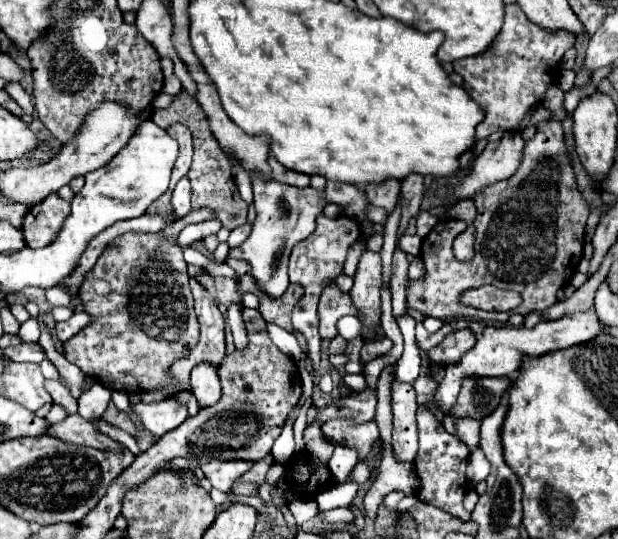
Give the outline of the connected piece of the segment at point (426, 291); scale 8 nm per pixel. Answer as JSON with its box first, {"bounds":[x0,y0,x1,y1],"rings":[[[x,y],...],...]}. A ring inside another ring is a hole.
{"bounds":[406,120,590,322],"rings":[[[558,120],[552,122],[542,122],[538,124],[538,132],[532,140],[526,142],[524,148],[524,160],[520,164],[520,168],[516,170],[516,174],[508,180],[496,182],[488,188],[482,188],[480,192],[476,192],[472,196],[474,204],[476,204],[476,218],[474,218],[474,258],[468,262],[460,262],[456,260],[456,256],[452,254],[452,242],[458,234],[462,234],[466,230],[466,224],[462,220],[440,220],[432,232],[424,238],[422,242],[422,262],[426,266],[426,278],[422,282],[412,282],[406,290],[408,294],[408,304],[420,312],[424,312],[426,316],[434,316],[434,318],[450,318],[450,316],[474,316],[484,320],[484,310],[476,310],[472,306],[464,306],[460,302],[462,292],[470,290],[470,288],[478,288],[484,284],[492,284],[496,288],[504,288],[504,290],[514,290],[522,296],[522,304],[516,306],[512,312],[492,312],[494,322],[506,322],[510,314],[518,312],[522,316],[526,316],[528,312],[534,310],[546,310],[552,304],[556,304],[556,292],[566,286],[568,282],[568,268],[570,268],[570,276],[576,270],[578,260],[582,258],[584,252],[584,226],[586,226],[586,218],[590,214],[590,204],[582,198],[580,190],[578,190],[578,182],[576,182],[576,174],[572,168],[572,160],[570,160],[570,150],[566,148],[566,140],[564,140],[564,130],[562,124]]]}

